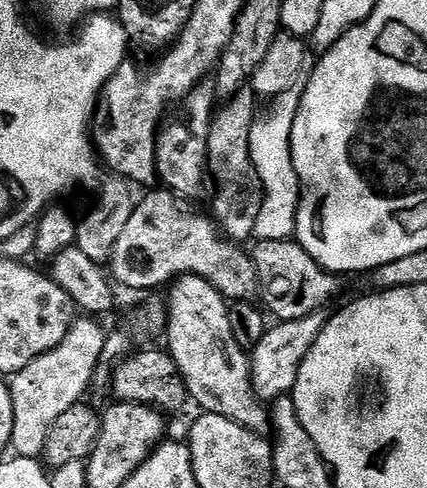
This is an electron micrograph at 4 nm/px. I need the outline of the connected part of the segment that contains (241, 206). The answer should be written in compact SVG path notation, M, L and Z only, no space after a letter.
M245 87L232 94L217 108L210 127L208 144L208 175L210 197L212 193L211 216L219 230L229 241L237 243L253 240L258 215L264 209L264 188L250 159L250 131L256 122L258 98L251 88Z

